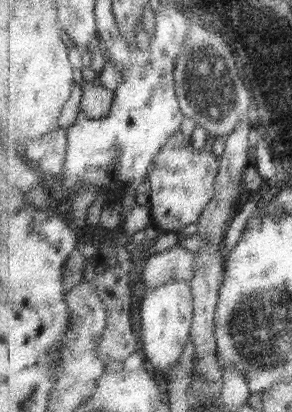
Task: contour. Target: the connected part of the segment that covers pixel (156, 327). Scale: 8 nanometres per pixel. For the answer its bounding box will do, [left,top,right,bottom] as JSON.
[140,280,195,381]

